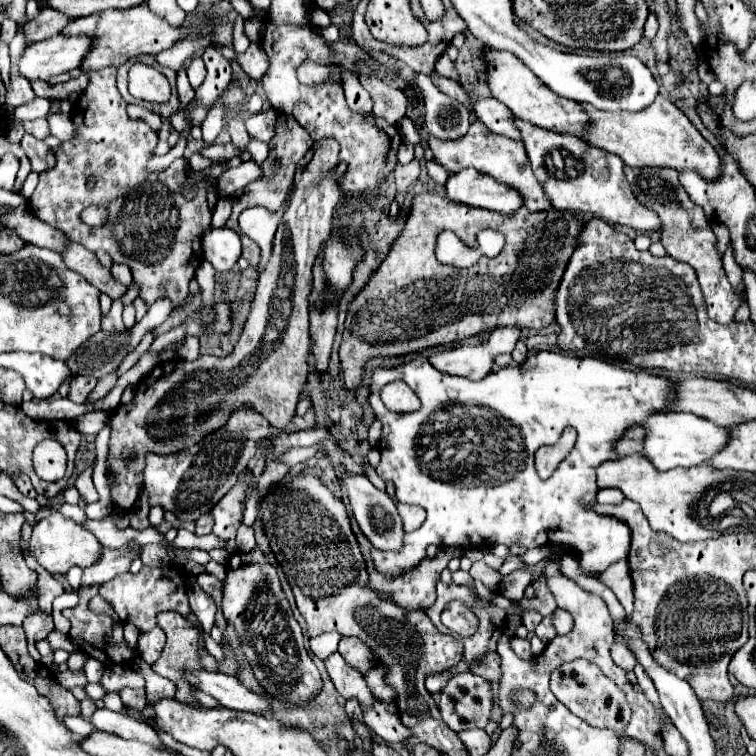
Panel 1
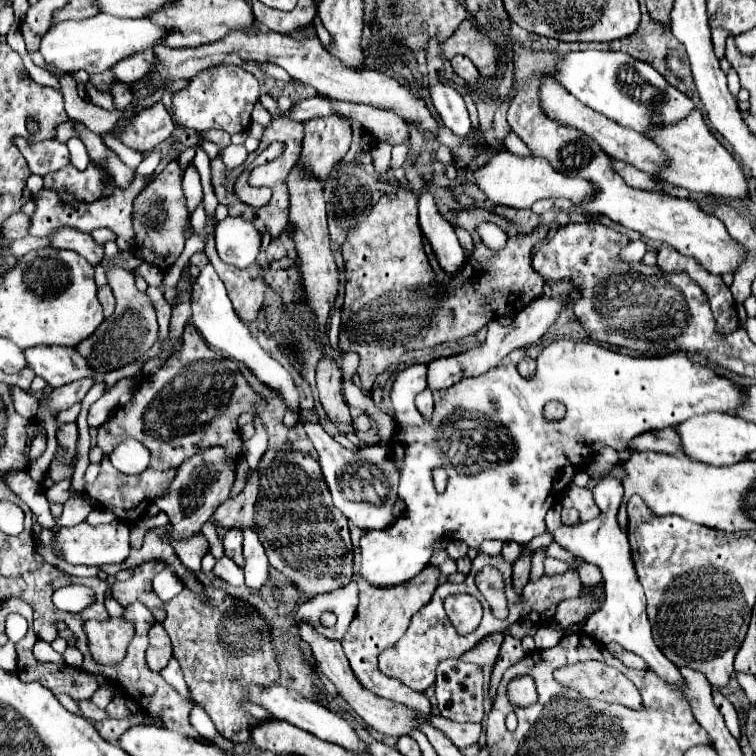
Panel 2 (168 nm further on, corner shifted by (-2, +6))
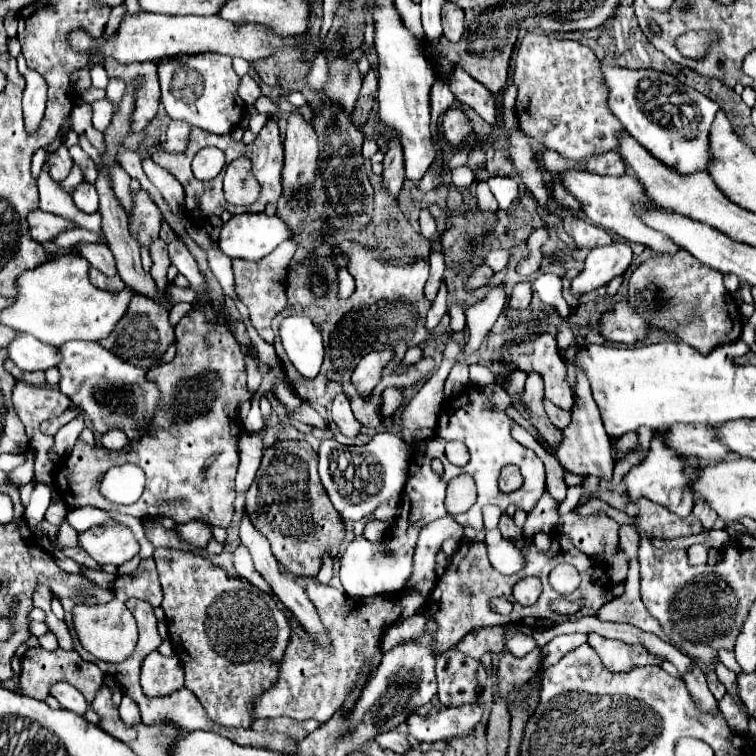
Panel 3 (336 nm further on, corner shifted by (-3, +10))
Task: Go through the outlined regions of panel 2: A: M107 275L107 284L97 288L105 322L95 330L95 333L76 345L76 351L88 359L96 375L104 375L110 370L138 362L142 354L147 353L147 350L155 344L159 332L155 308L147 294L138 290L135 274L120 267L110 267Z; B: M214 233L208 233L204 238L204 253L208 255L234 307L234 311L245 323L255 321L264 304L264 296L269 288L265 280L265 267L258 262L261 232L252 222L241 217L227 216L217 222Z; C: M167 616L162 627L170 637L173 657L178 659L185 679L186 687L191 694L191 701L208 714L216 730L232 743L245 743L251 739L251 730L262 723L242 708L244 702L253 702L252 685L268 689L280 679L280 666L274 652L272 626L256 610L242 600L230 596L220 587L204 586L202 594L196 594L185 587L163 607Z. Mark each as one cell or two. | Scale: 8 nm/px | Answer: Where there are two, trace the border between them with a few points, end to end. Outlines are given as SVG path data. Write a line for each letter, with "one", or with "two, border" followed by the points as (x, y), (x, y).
A: two, border (107, 283), (115, 300), (114, 309), (107, 319)
B: two, border (215, 232), (215, 248), (218, 256), (226, 263), (242, 268), (255, 260), (257, 261)
C: one

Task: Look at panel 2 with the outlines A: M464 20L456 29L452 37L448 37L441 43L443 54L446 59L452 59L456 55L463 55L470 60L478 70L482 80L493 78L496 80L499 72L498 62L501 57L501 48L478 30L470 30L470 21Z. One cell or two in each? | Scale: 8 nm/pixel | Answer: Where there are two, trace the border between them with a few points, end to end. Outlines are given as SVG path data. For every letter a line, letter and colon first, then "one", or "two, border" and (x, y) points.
A: one

